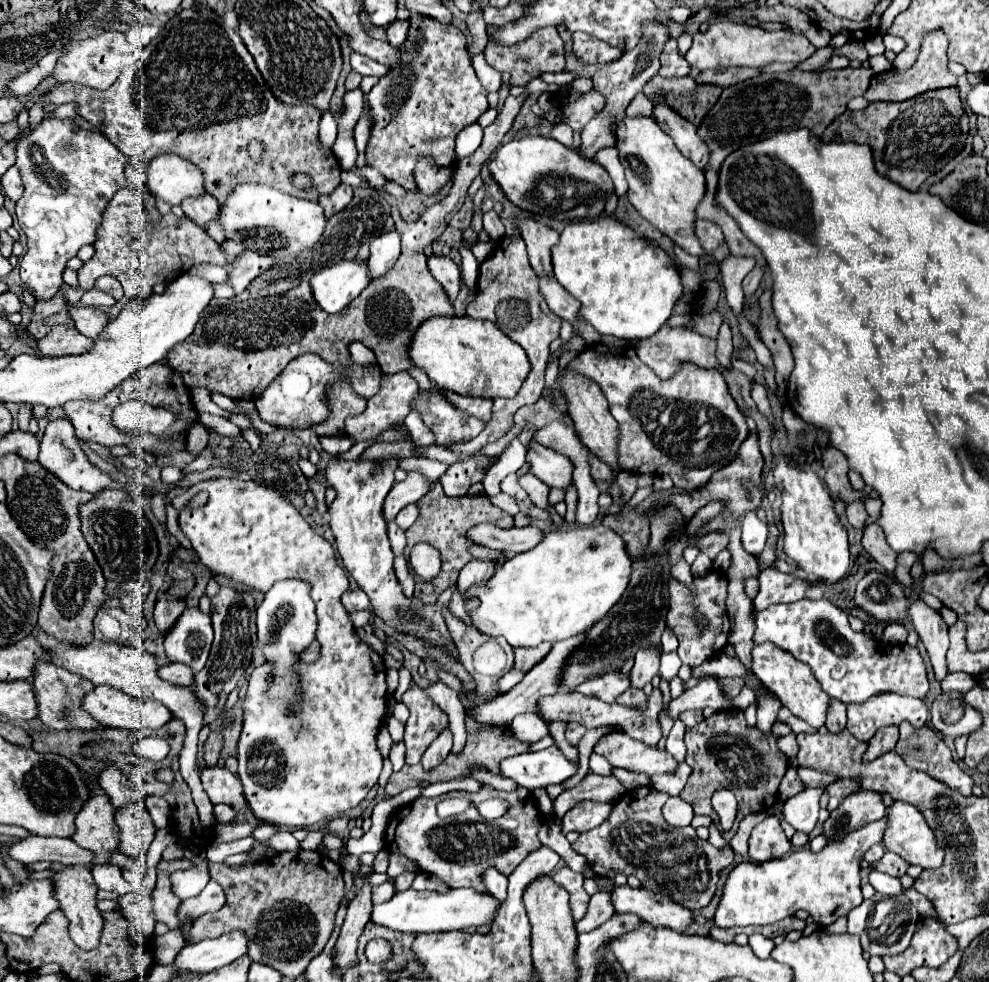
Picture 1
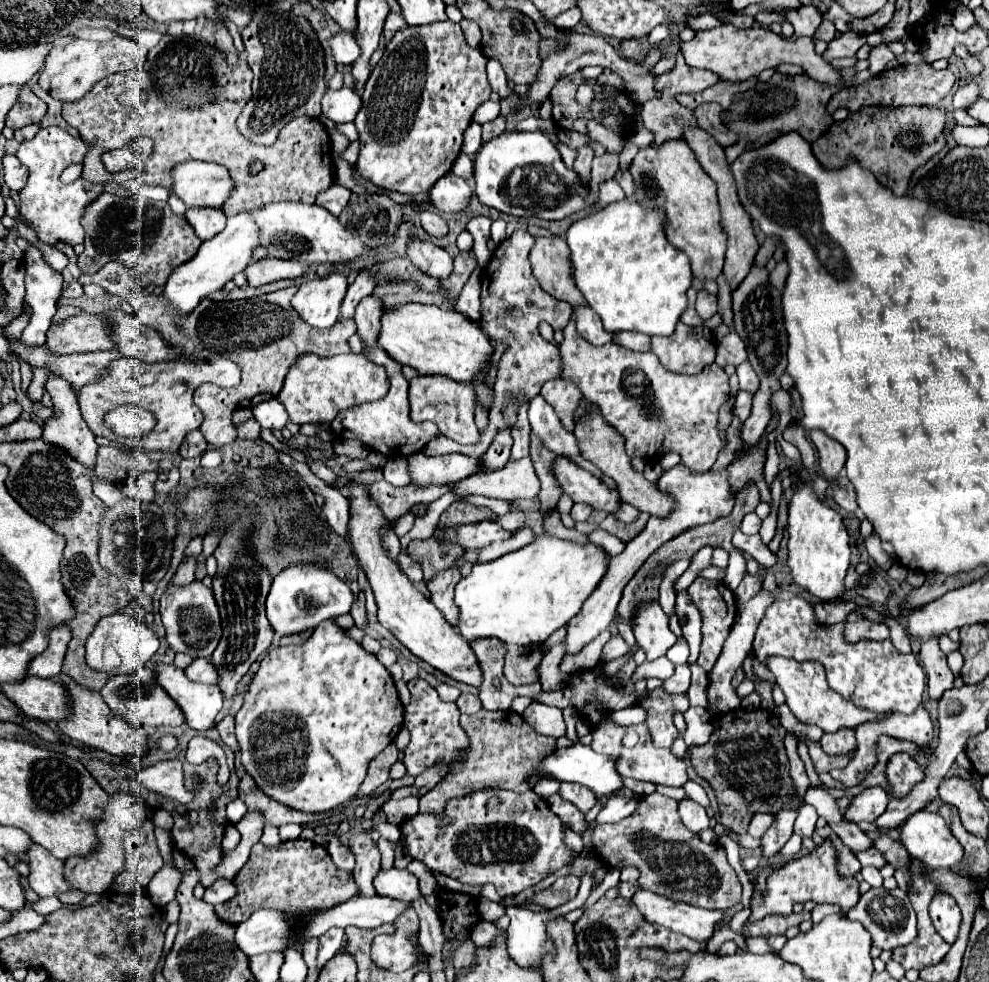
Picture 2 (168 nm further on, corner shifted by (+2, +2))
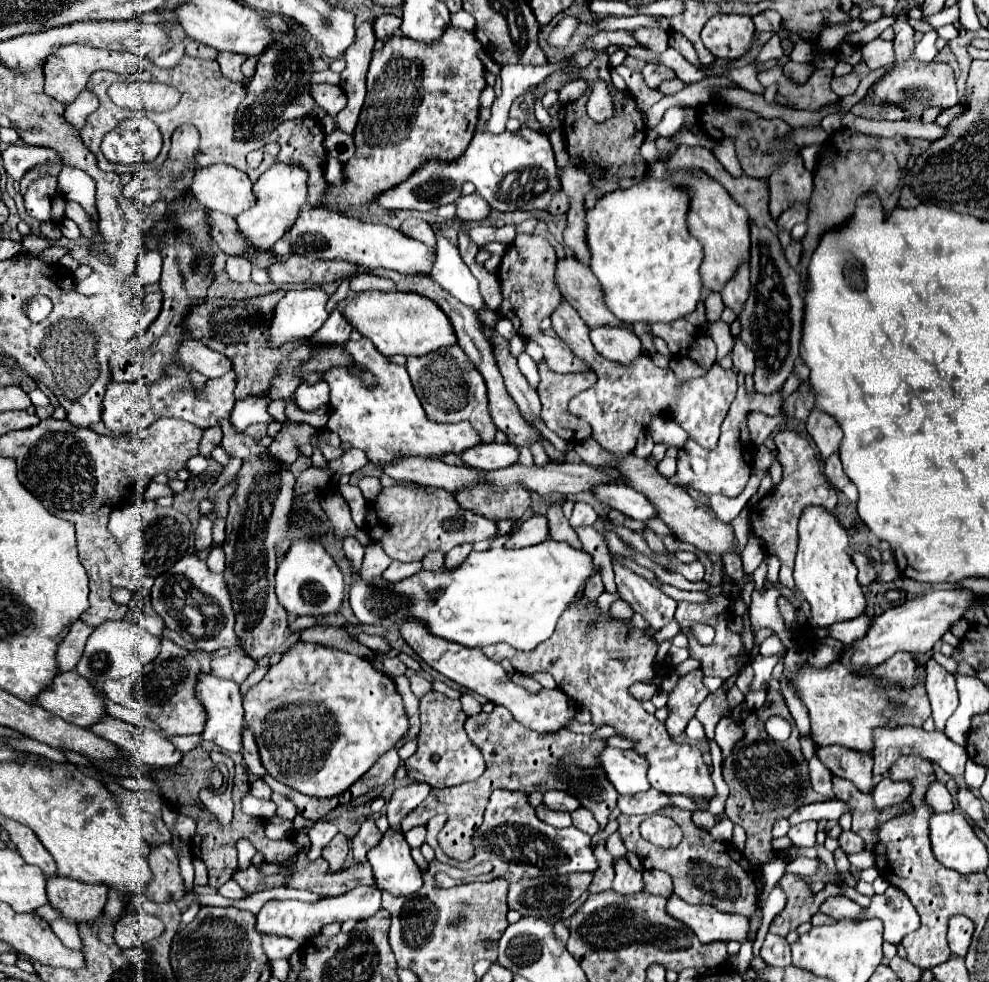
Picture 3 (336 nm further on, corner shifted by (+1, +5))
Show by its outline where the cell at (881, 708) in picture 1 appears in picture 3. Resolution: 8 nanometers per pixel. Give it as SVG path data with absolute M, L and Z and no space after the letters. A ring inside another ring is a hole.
M901 725L901 727L877 727L873 731L873 759L875 759L875 767L873 767L873 775L881 777L889 771L891 763L895 763L895 759L899 755L919 755L925 757L933 763L939 763L941 769L945 769L951 777L963 775L963 767L967 763L967 751L965 747L957 745L955 741L951 741L945 733L927 733L923 727L913 727L913 725Z

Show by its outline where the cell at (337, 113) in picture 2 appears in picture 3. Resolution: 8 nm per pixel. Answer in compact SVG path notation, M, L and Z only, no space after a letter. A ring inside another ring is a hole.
M311 85L311 95L327 117L337 117L337 113L347 105L347 97L339 85Z

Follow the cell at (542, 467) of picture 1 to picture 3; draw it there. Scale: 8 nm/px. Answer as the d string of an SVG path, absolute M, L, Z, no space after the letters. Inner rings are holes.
M599 483L593 489L593 495L609 505L611 509L631 517L631 519L639 519L639 521L647 521L651 517L655 517L655 509L653 505L635 489L631 489L629 485L621 485L621 483Z

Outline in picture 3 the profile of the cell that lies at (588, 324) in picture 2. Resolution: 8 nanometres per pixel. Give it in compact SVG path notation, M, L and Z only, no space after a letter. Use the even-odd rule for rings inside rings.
M601 325L591 329L589 337L603 357L617 363L631 363L641 353L641 341L629 327Z

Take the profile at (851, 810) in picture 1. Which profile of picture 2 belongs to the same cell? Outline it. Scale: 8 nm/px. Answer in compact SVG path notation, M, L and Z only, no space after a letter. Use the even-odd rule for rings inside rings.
M874 786L874 788L866 788L862 790L858 796L854 796L850 808L844 812L848 822L874 822L878 818L878 814L886 812L886 806L890 802L890 796L886 794L884 788Z

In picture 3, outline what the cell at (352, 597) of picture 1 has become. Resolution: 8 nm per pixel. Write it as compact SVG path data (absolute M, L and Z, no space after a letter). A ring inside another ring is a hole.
M315 541L293 543L285 559L277 567L275 581L277 581L275 591L277 591L279 605L289 613L289 617L339 613L341 603L345 599L345 581L337 563L323 549L323 545Z

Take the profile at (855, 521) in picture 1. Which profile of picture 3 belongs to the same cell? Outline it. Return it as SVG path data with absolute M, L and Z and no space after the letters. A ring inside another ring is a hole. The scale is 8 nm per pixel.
M837 453L831 455L831 457L823 463L823 469L825 469L825 475L827 475L829 483L831 483L837 491L841 491L841 489L849 483L849 477L845 475L845 471L843 471L843 467L841 467L841 461L839 461L839 455L837 455Z

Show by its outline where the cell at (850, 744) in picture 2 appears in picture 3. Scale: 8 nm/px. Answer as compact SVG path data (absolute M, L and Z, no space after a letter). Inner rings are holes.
M827 745L817 749L817 757L825 767L829 767L835 775L849 779L855 783L855 787L863 793L869 793L873 789L871 781L871 769L873 769L873 757L855 751L849 747L839 747L839 745Z

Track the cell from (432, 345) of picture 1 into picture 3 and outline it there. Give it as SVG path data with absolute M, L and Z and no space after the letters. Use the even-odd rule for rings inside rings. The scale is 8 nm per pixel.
M367 291L359 293L351 303L339 303L349 323L387 357L405 355L405 357L421 357L429 351L437 351L441 347L457 345L457 335L443 313L443 309L431 299L417 293L399 293L399 291Z

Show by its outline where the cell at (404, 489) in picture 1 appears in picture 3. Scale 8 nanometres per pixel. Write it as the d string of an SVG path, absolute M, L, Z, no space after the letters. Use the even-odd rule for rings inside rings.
M489 443L489 445L475 445L471 449L465 449L459 453L463 463L467 467L475 469L499 469L509 467L519 459L517 447L511 447L509 443Z

